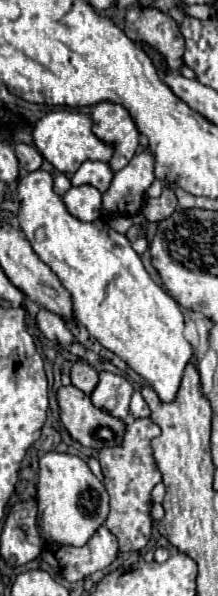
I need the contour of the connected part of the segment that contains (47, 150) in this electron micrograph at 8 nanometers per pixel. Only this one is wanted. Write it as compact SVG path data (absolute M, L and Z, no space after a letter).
M55 110L42 116L32 130L32 140L38 152L62 174L72 176L78 166L86 160L102 160L108 162L112 156L112 146L104 144L92 134L92 120L86 114L70 112L69 110Z

